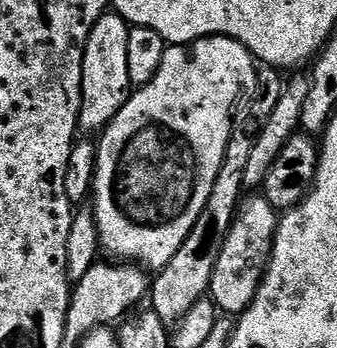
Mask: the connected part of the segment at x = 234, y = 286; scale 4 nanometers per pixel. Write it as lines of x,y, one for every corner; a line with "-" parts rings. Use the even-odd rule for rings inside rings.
264,196
246,197
226,232
222,250
215,262
208,289
208,297
217,305
218,311
229,316
239,316
257,295
261,277
269,267
273,241
277,235
279,212

